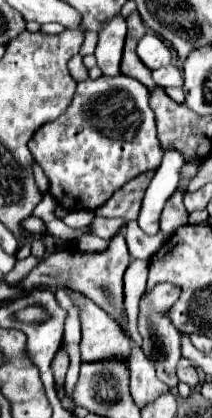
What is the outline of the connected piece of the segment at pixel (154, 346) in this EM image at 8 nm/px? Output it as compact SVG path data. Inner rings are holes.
M170 283L156 285L154 291L142 295L142 299L140 299L140 317L138 317L138 329L140 329L140 335L144 339L142 349L144 349L146 357L152 361L152 365L156 367L158 379L162 383L166 383L170 389L174 389L178 385L176 363L182 355L180 355L180 335L174 329L174 325L170 323L170 319L166 317L166 311L174 305L178 295L180 295L180 289L176 289L176 285L170 285Z

